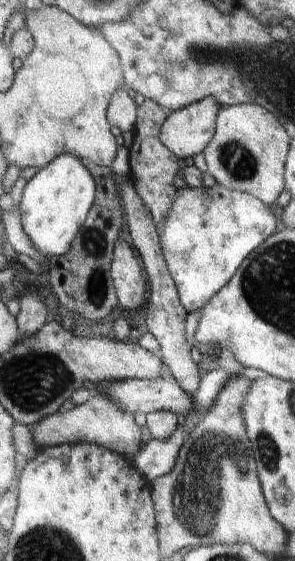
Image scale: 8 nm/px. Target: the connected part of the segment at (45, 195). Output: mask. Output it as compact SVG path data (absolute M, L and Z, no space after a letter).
M63 153L55 162L41 168L28 181L21 201L23 227L35 247L45 257L67 255L71 250L75 237L85 226L87 217L97 199L97 187L93 173L83 163L83 159L75 153Z

